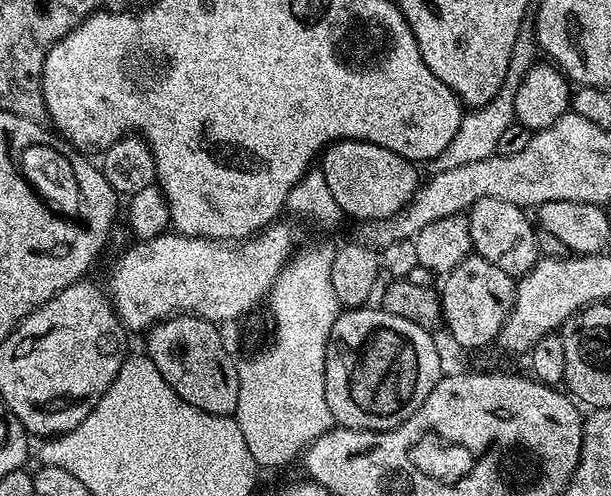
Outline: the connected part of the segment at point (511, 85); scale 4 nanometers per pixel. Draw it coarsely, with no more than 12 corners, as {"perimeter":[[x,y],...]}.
{"perimeter":[[533,25],[515,38],[505,87],[462,115],[433,172],[483,162],[515,122],[513,89],[538,52]]}

